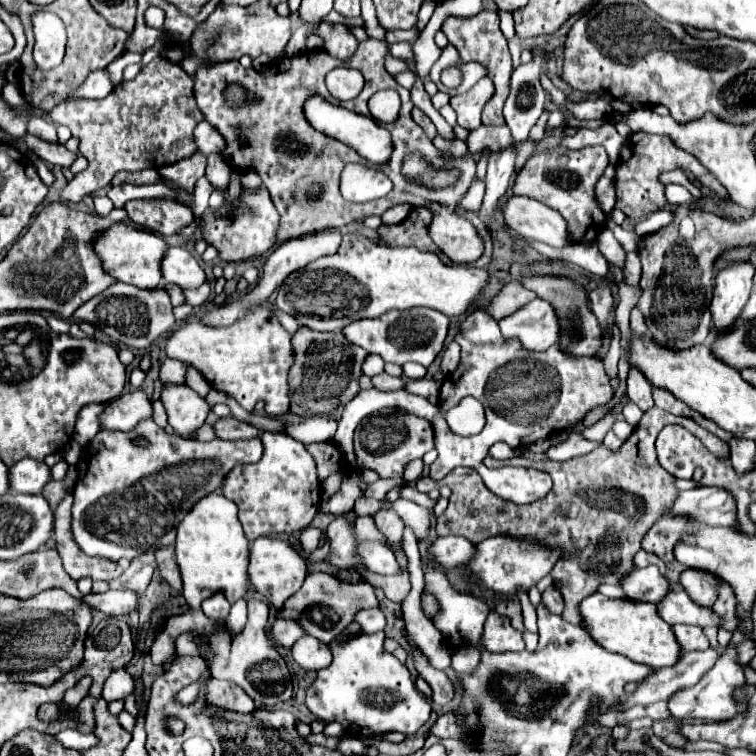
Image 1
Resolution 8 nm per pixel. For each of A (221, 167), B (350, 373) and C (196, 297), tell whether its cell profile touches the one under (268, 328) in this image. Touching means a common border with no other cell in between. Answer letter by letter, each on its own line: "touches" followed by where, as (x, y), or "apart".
A: apart
B: touches (288, 372)
C: touches (202, 305)

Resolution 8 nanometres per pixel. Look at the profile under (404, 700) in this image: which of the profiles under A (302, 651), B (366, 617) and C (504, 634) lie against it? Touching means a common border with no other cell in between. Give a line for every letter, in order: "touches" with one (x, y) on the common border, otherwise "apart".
A: touches (329, 661)
B: touches (371, 632)
C: apart

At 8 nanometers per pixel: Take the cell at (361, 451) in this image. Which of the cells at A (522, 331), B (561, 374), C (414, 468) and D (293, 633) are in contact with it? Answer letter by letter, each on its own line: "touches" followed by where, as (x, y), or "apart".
A: apart
B: touches (433, 433)
C: touches (408, 463)
D: apart

